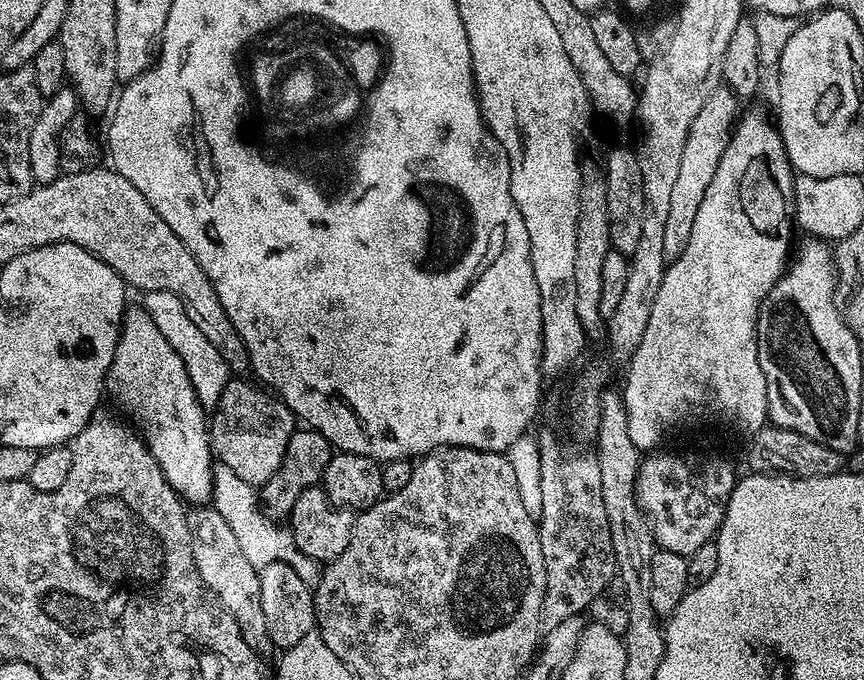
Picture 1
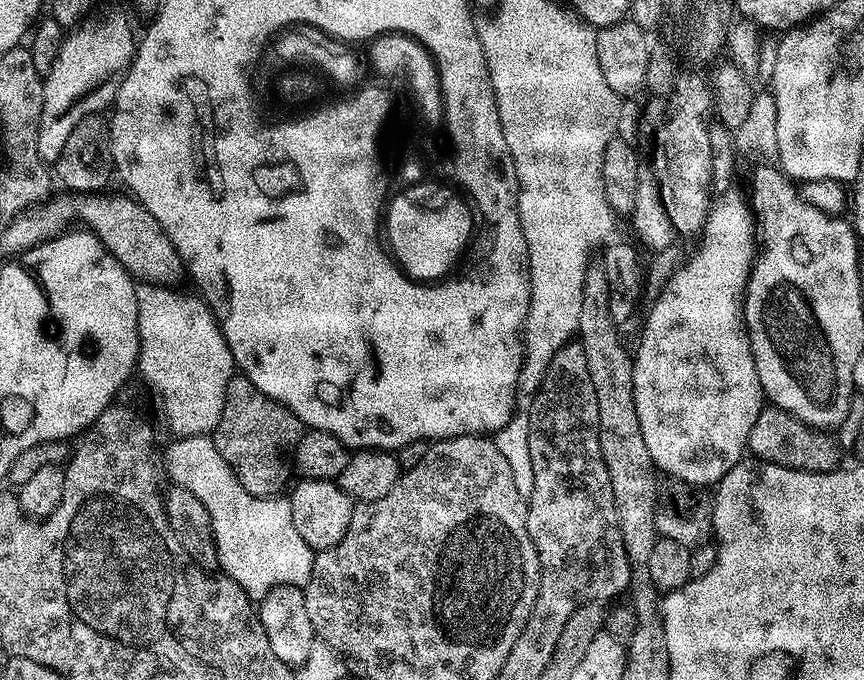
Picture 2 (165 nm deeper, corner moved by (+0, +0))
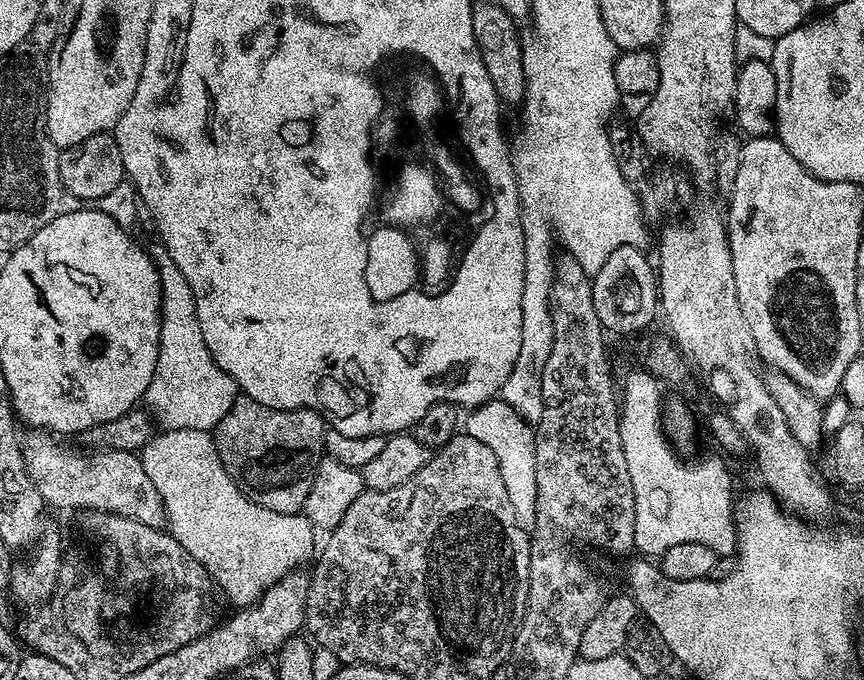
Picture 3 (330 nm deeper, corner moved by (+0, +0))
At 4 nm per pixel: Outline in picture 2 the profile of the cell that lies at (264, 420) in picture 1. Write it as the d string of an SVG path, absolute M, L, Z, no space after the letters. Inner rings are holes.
M236 374L226 386L222 418L218 418L218 426L211 438L218 446L218 454L226 458L230 470L251 496L276 498L293 479L298 442L305 431L289 408L262 394L262 390L255 388L243 374Z

